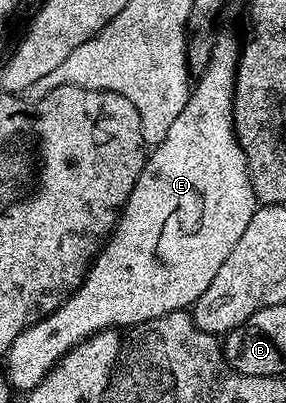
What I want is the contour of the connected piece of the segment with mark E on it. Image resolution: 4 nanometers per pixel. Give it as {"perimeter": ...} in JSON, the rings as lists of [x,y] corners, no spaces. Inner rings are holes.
{"perimeter":[[[220,32],[213,40],[211,59],[193,82],[184,111],[180,111],[162,142],[149,150],[140,179],[136,179],[136,187],[132,187],[132,195],[126,200],[126,208],[82,285],[59,309],[29,326],[31,386],[40,384],[70,349],[101,329],[114,329],[118,325],[133,327],[177,309],[189,310],[194,301],[208,291],[208,283],[216,279],[216,271],[220,271],[224,259],[228,259],[232,247],[236,247],[240,235],[248,228],[255,209],[259,208],[250,184],[245,153],[234,133],[234,82],[240,58],[238,41],[232,34]]]}

